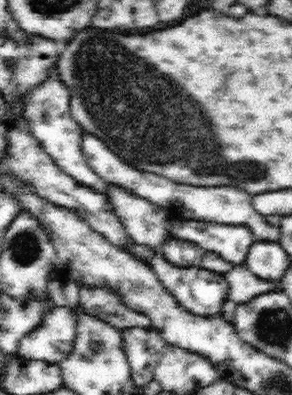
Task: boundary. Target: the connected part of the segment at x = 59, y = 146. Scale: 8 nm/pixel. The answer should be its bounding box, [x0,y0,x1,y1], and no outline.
[25,74,113,195]

